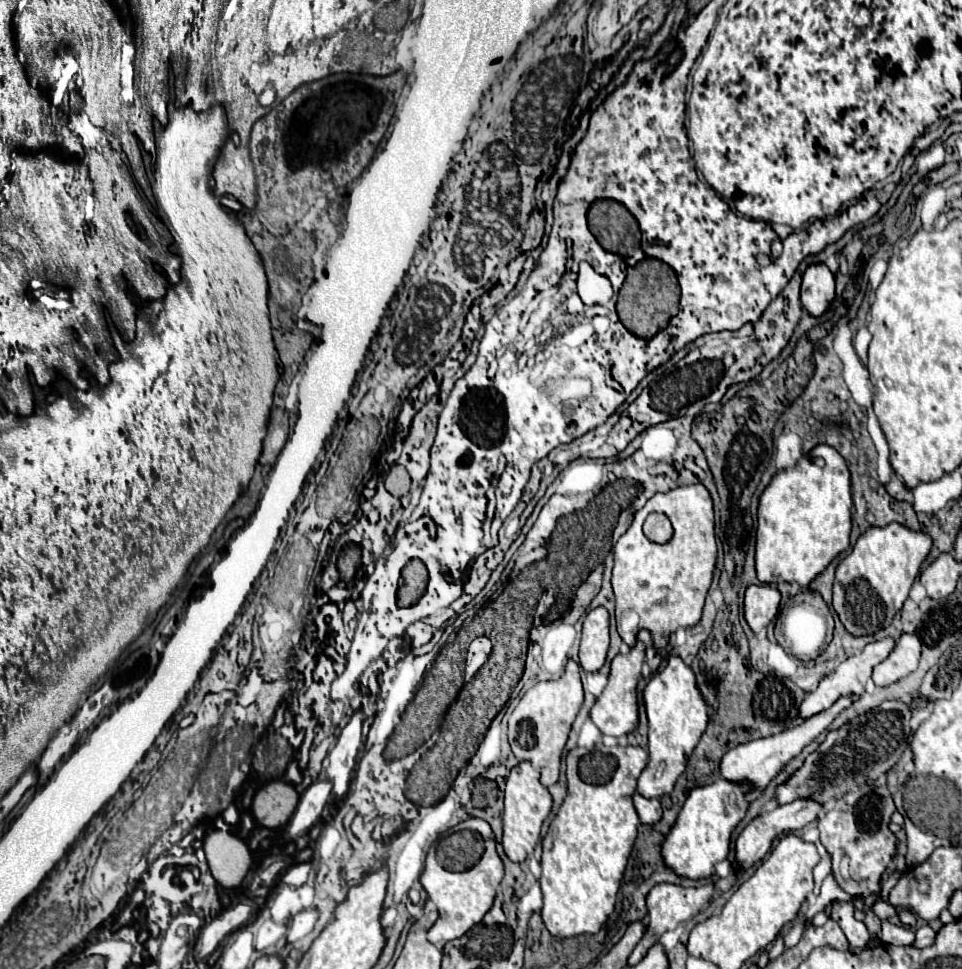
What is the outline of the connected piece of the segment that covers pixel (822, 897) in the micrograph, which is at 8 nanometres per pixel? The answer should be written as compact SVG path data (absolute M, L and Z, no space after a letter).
M830 874L823 881L820 888L820 894L817 897L816 902L811 904L805 912L805 929L811 925L812 918L818 912L823 911L829 903L835 900L849 902L852 900L852 896L843 891L835 881L833 875Z

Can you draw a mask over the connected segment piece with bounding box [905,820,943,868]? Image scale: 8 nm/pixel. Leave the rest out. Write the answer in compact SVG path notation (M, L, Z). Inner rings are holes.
M905 820L905 832L907 832L907 854L905 854L905 860L907 860L909 868L925 862L935 848L943 846L939 836L933 836L929 832L919 830L911 820Z

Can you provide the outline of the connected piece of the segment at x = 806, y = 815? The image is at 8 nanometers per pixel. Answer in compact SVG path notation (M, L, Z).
M775 800L767 802L762 812L745 826L743 832L739 834L737 842L735 842L733 872L735 874L743 874L747 868L751 868L755 862L759 862L769 852L775 836L801 830L803 826L807 826L809 822L813 822L819 816L821 810L823 810L821 804L817 804L813 800L795 800L791 804L785 804L785 806L779 806Z

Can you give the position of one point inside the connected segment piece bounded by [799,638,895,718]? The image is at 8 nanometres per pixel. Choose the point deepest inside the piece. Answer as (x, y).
(849, 678)

